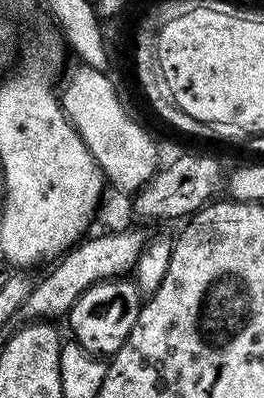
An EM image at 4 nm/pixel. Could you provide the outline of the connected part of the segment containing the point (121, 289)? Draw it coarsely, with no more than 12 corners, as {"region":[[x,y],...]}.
{"region":[[130,277],[92,285],[72,305],[73,342],[112,357],[144,296]]}

